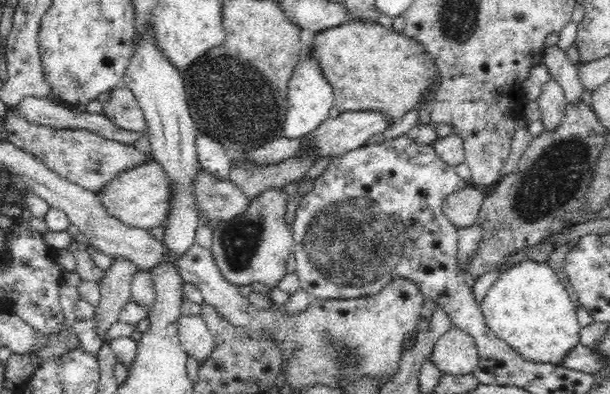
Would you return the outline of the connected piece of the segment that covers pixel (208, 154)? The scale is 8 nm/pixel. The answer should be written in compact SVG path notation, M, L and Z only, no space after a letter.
M206 132L196 135L196 150L201 168L209 171L213 177L230 178L230 158L224 145Z

